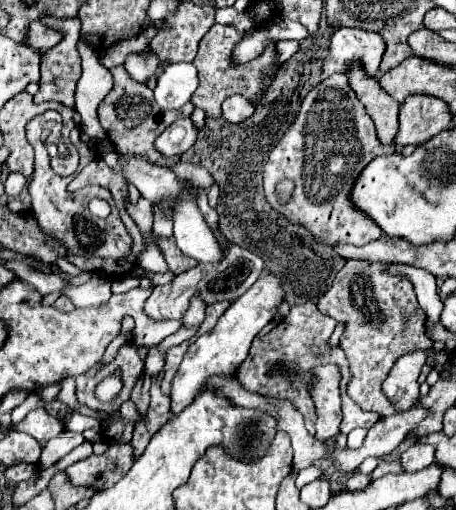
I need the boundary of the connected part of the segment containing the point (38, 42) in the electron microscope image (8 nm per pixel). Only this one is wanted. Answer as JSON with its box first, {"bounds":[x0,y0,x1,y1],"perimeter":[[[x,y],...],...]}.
{"bounds":[26,22,62,52],"perimeter":[[[32,22],[28,26],[26,40],[28,40],[30,46],[34,46],[34,48],[44,52],[44,50],[52,48],[54,44],[58,44],[62,40],[62,34],[52,30],[52,28],[48,28],[48,26],[44,26],[44,24],[40,24],[40,22]]]}

